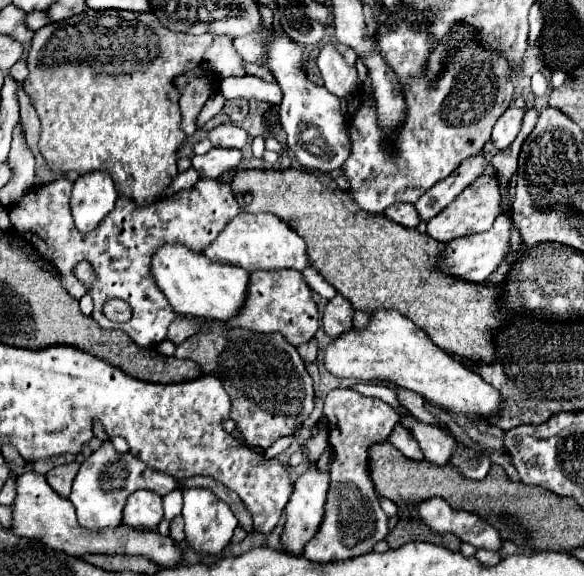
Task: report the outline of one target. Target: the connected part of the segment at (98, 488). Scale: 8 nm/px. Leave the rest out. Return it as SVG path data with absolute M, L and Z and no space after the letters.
M105 440L97 452L93 452L91 456L87 456L87 460L83 460L73 480L73 492L69 500L77 508L77 520L83 528L101 530L101 528L115 528L121 524L121 510L131 492L145 488L157 492L159 496L165 496L167 492L175 490L175 486L177 482L171 480L171 476L163 476L161 472L155 472L145 464L139 464L139 460L131 456L131 452L117 454L113 444Z

